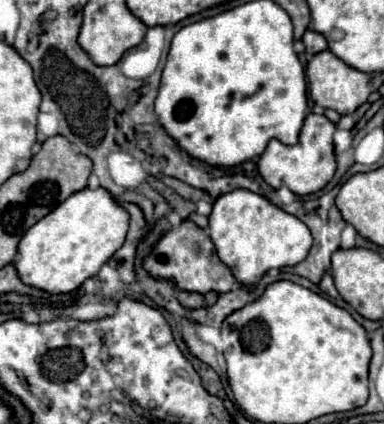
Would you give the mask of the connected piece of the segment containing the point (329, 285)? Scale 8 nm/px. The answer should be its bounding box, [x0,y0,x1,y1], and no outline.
[319,271,339,297]

